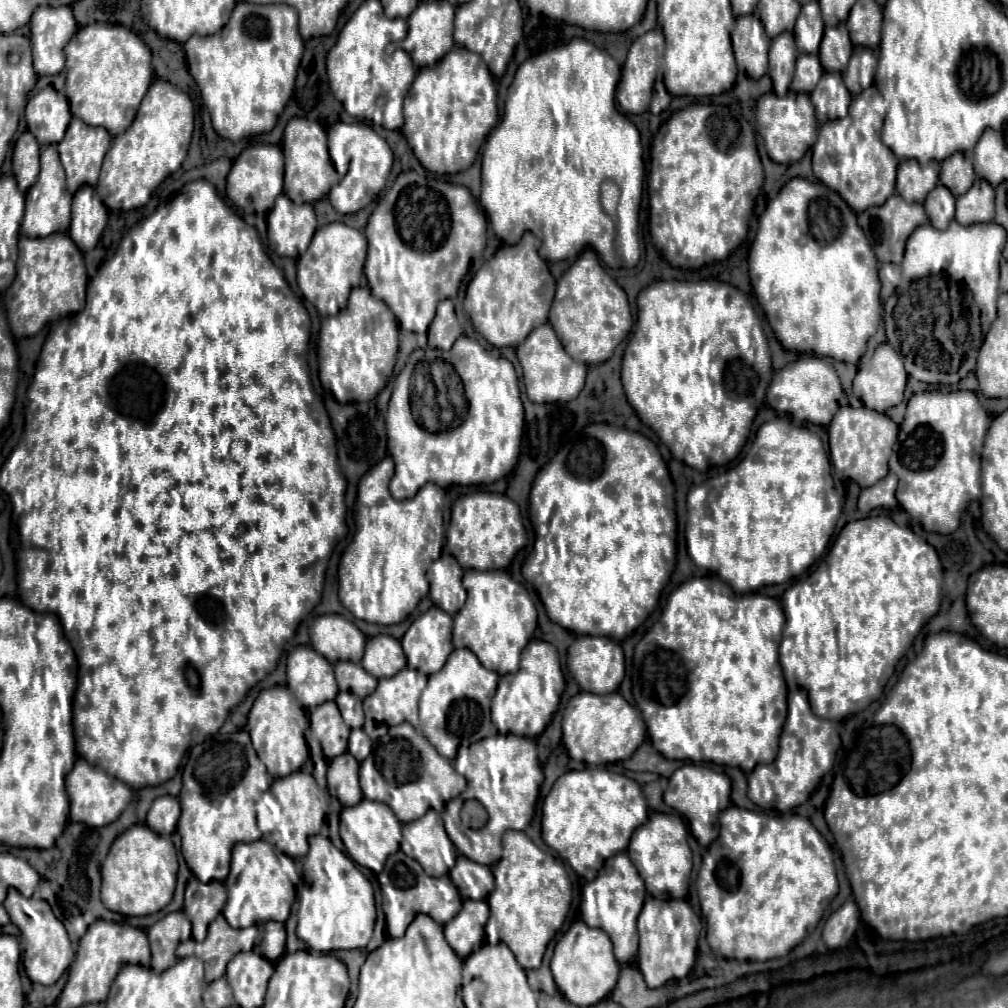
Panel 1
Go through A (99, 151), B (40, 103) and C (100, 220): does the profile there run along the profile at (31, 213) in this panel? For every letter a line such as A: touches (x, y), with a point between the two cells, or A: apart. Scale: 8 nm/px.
A: touches (63, 170)
B: touches (48, 144)
C: touches (70, 212)

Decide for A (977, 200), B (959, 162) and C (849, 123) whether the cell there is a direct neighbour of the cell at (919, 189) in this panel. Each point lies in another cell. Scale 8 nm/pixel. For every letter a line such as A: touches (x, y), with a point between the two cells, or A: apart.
A: apart
B: touches (938, 172)
C: touches (896, 173)

